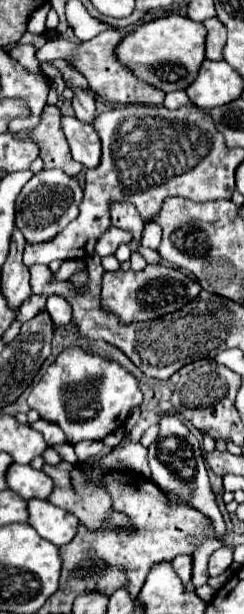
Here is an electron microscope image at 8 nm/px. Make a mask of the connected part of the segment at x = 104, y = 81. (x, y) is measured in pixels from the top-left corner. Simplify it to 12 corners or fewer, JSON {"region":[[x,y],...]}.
{"region":[[104,31],[80,45],[50,39],[38,61],[74,59],[98,97],[162,105],[164,91],[136,81],[114,57],[124,37]]}

